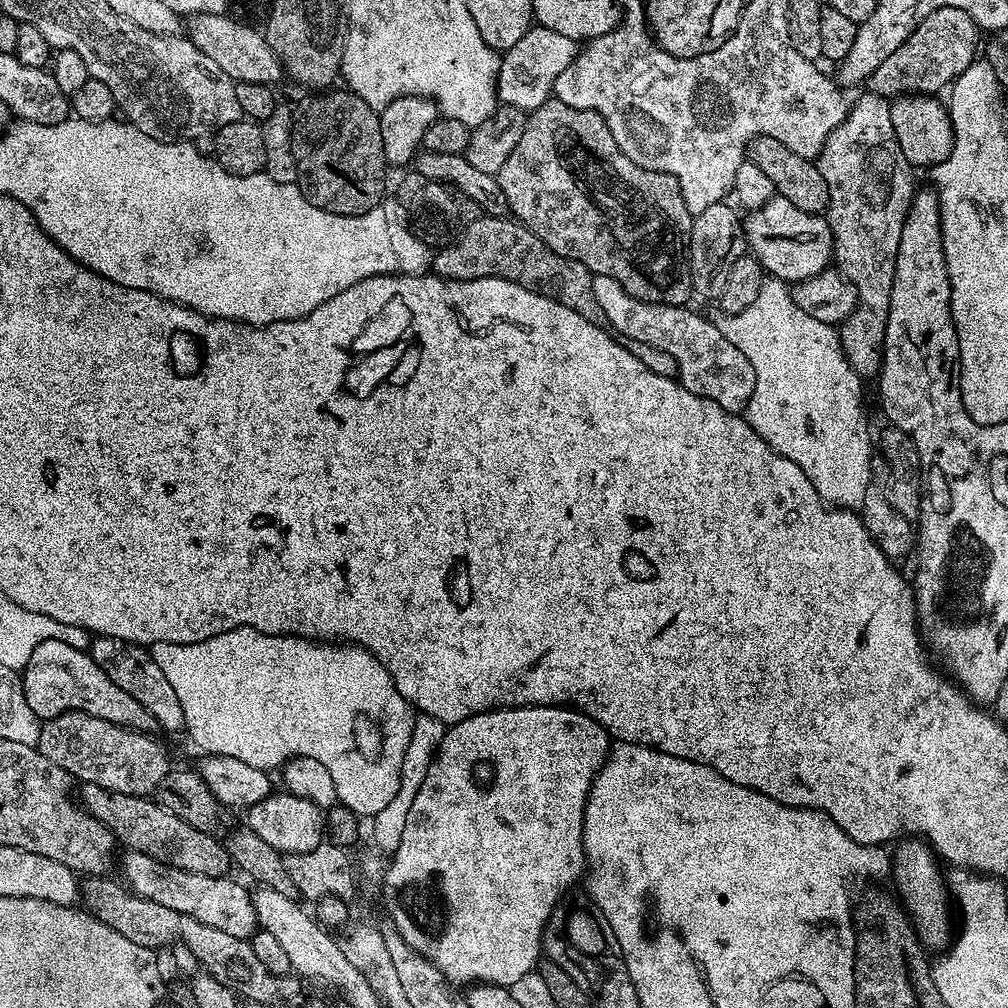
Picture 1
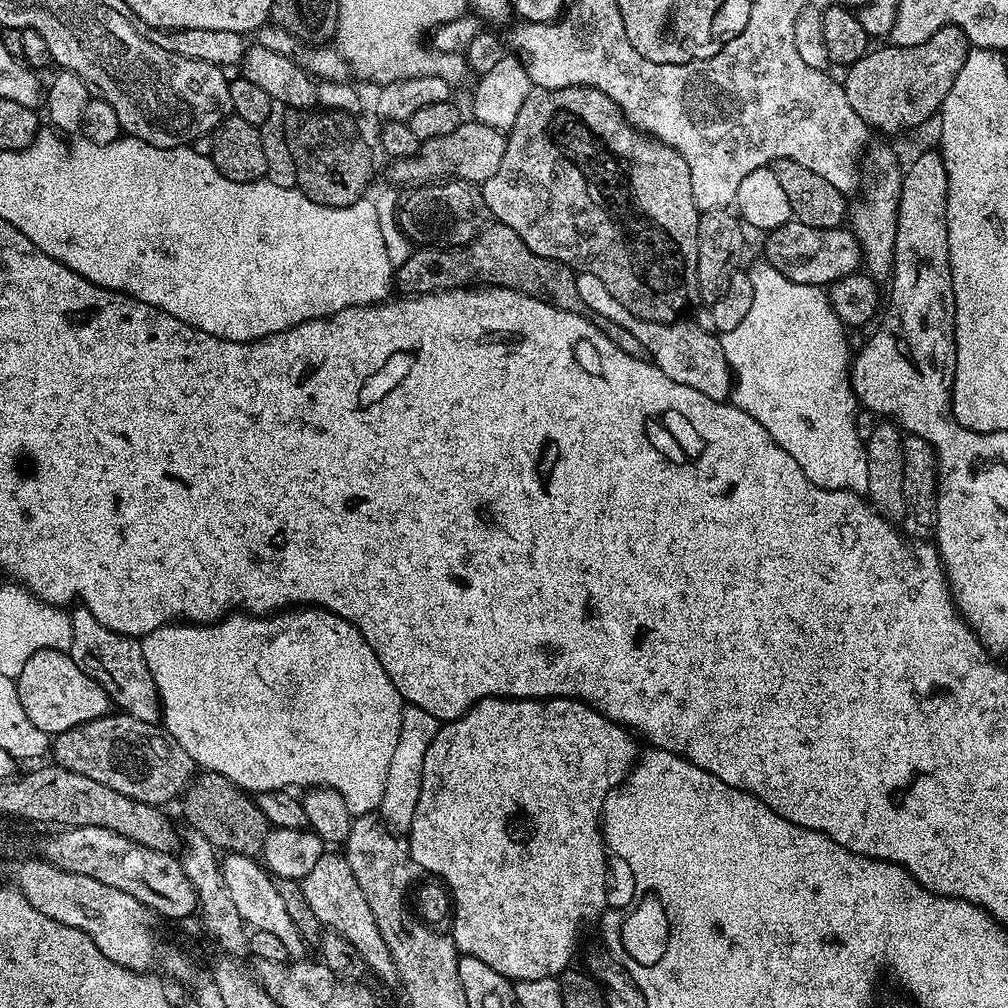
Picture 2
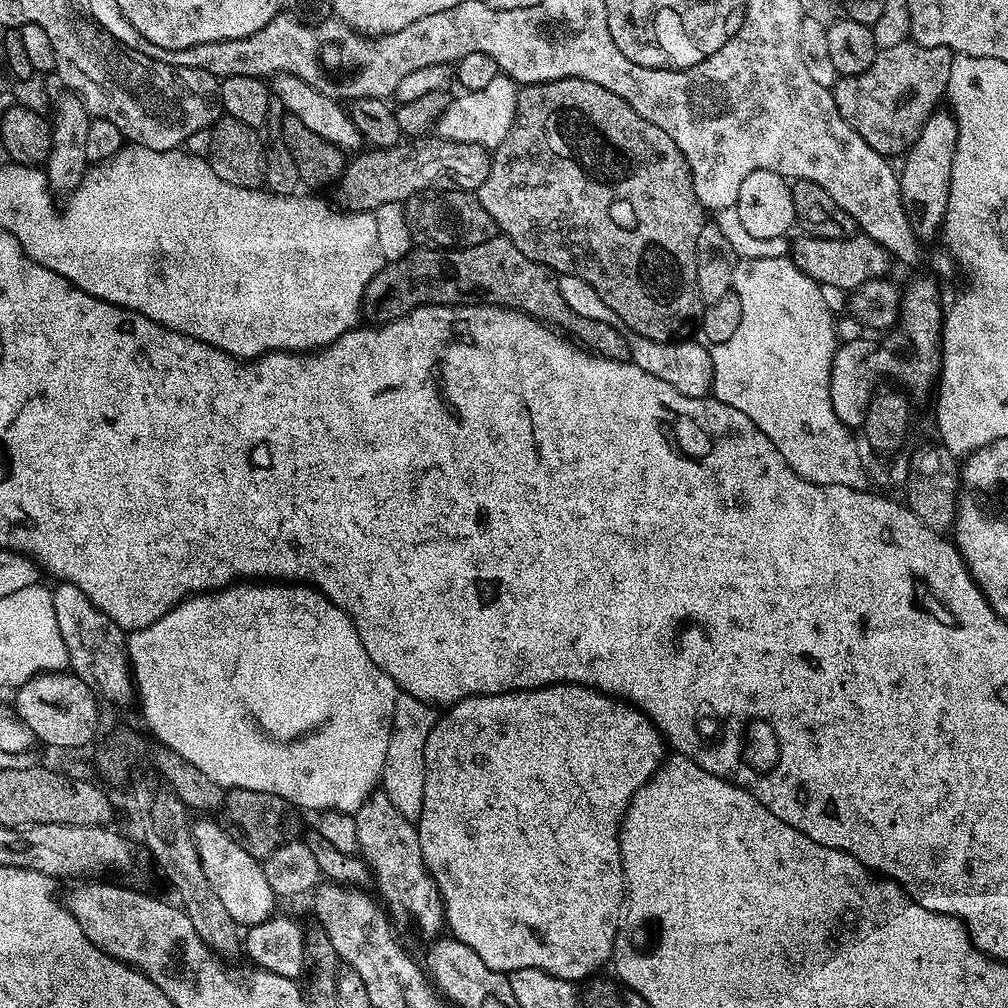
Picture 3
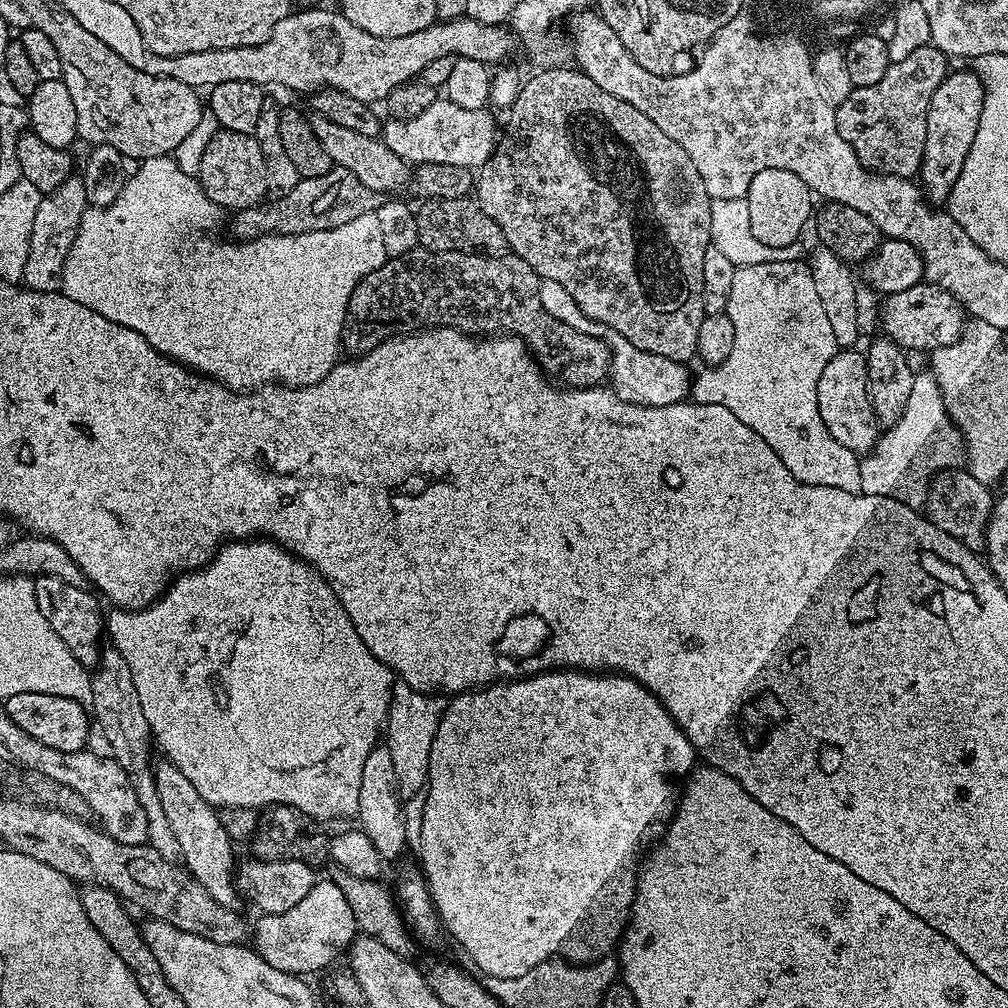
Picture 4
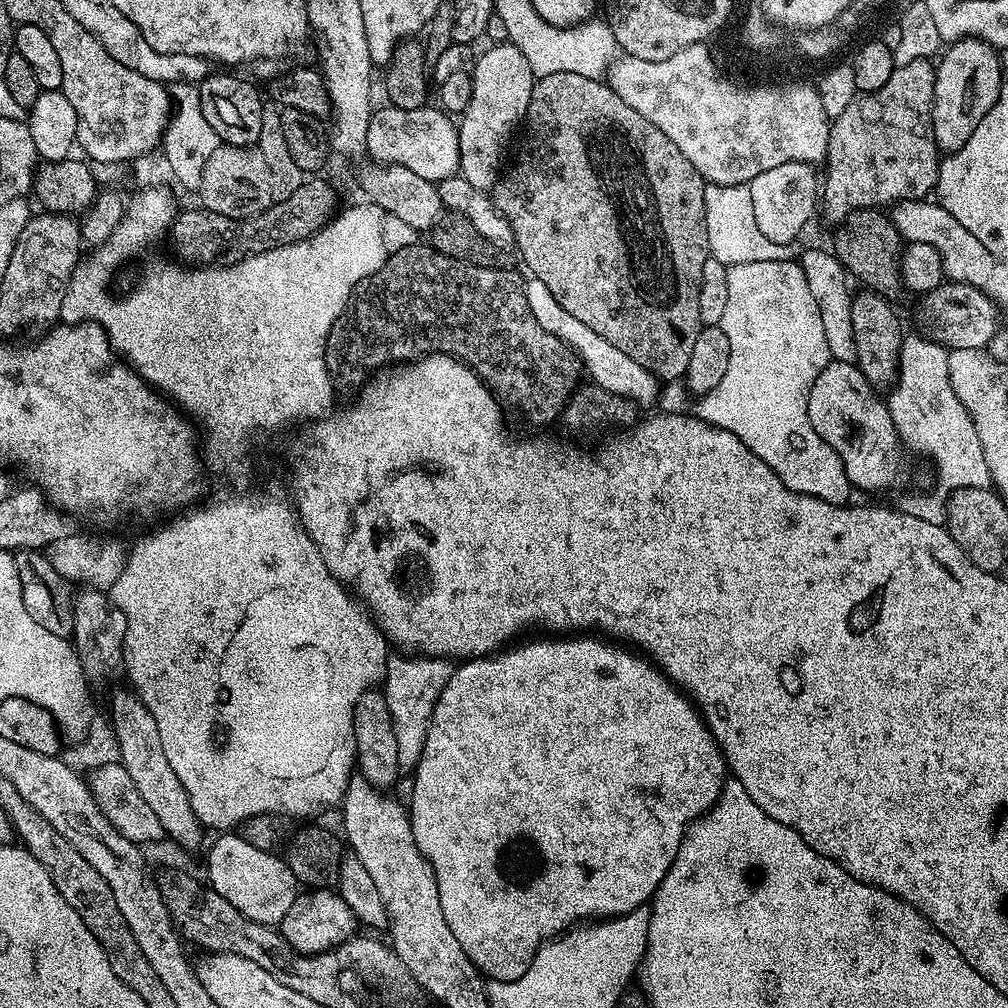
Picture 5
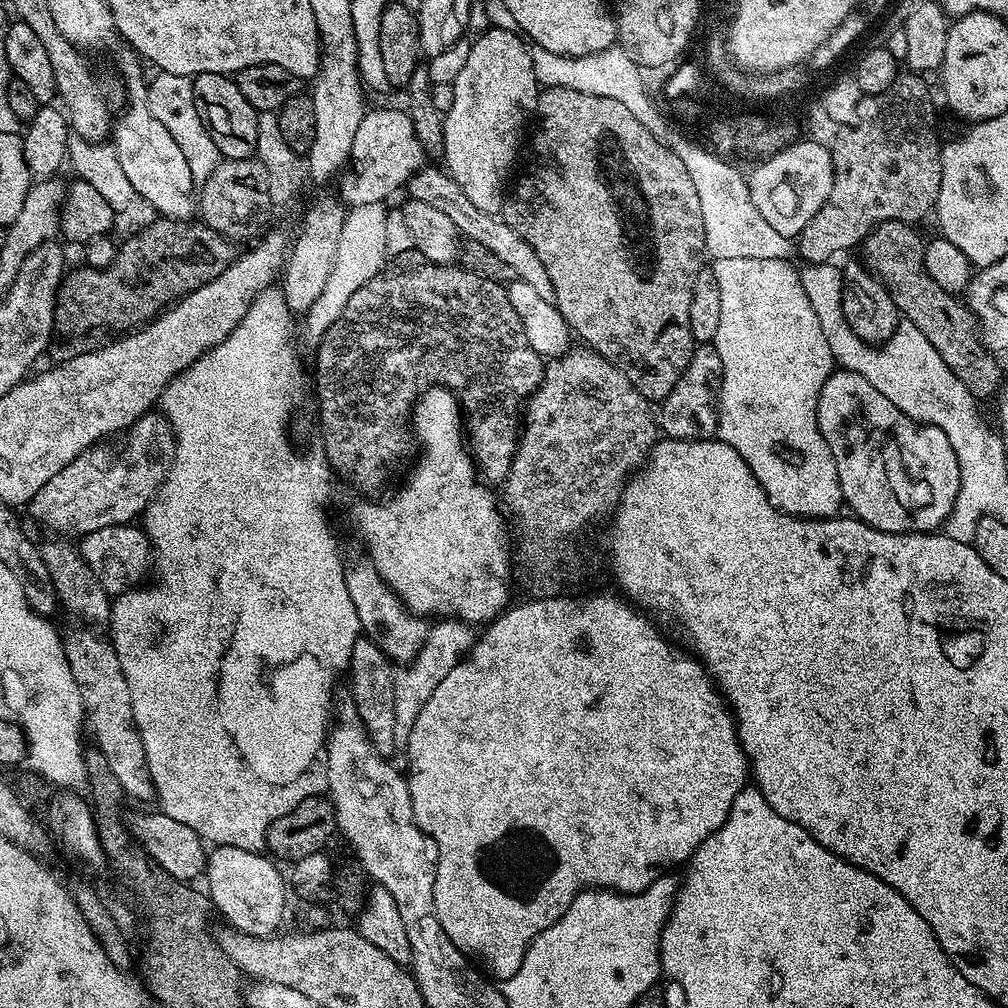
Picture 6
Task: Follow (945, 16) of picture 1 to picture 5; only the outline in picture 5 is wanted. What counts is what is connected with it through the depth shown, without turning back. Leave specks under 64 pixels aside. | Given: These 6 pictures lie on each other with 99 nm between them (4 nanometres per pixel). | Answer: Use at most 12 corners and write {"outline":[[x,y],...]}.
{"outline":[[901,64],[831,121],[822,216],[923,200],[936,70]]}

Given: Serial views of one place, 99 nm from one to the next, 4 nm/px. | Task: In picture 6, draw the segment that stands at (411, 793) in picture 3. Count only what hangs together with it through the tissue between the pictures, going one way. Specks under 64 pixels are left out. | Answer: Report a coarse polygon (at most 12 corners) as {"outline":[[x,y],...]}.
{"outline":[[444,618],[395,673],[394,736],[406,744],[434,689],[474,643]]}

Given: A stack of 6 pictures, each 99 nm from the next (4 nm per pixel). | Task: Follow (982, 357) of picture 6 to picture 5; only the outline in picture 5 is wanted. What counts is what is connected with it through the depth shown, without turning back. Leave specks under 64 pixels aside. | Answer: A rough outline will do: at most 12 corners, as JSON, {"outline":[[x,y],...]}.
{"outline":[[859,208],[835,232],[853,281],[902,292],[902,237],[891,215]]}

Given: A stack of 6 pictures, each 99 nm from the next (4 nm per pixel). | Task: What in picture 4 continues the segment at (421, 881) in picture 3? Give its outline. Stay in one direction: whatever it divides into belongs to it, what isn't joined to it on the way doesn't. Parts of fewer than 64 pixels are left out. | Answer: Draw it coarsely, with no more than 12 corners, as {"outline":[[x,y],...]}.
{"outline":[[390,750],[362,766],[358,824],[385,861],[408,844]]}

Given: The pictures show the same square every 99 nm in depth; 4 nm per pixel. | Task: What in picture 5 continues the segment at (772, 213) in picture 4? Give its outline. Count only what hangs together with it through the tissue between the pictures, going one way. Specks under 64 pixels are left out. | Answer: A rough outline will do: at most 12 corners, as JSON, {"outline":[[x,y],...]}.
{"outline":[[786,162],[747,185],[758,229],[800,236],[818,212],[818,172]]}

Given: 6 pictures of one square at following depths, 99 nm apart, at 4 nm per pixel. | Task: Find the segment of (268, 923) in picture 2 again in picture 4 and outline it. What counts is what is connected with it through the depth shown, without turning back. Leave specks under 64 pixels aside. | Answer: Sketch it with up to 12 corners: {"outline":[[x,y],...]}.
{"outline":[[166,758],[153,767],[182,862],[236,908],[234,842]]}

